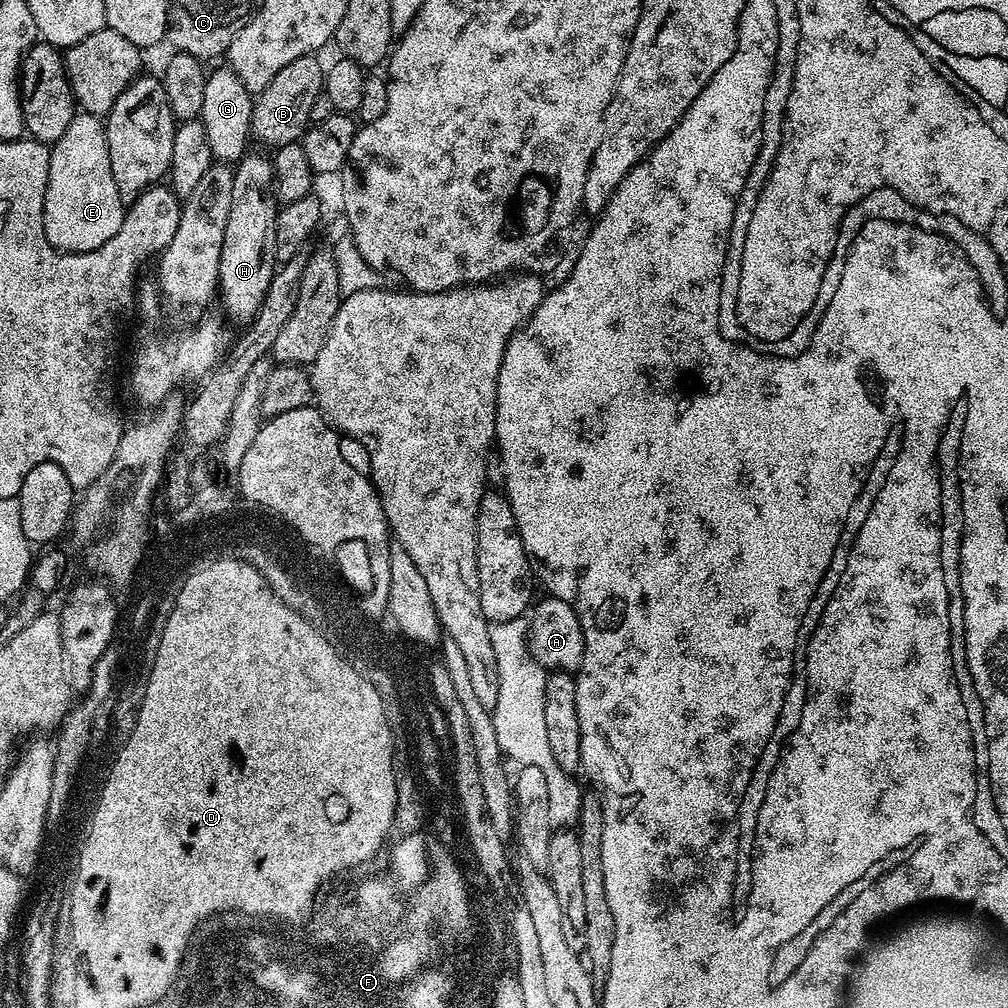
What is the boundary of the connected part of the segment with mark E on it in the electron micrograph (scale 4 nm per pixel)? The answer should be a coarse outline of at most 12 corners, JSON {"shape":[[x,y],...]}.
{"shape":[[83,110],[50,148],[44,229],[60,252],[120,235],[105,121]]}

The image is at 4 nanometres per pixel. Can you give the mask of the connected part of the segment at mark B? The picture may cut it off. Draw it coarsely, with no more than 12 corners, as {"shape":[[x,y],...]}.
{"shape":[[294,58],[255,97],[252,136],[268,150],[310,127],[325,65]]}

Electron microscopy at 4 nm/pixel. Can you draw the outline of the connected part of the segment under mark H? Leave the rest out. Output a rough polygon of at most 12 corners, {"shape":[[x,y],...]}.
{"shape":[[252,150],[232,173],[219,299],[241,326],[278,267],[271,159]]}

